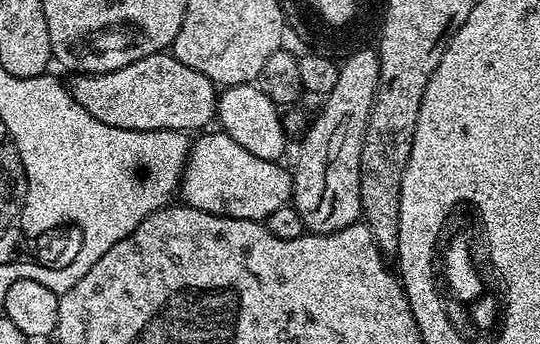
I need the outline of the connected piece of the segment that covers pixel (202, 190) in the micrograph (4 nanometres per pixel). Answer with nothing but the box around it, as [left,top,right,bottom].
[179,130,293,222]

